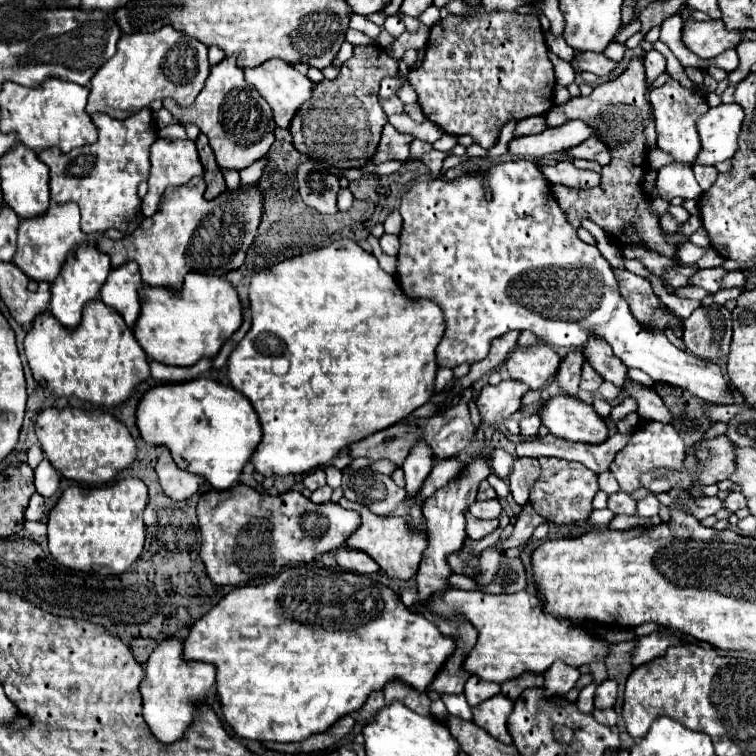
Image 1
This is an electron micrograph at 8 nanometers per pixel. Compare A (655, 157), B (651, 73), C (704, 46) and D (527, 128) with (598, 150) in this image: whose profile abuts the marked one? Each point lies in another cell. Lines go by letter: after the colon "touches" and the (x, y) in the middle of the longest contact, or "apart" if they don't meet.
A: apart
B: apart
C: apart
D: apart

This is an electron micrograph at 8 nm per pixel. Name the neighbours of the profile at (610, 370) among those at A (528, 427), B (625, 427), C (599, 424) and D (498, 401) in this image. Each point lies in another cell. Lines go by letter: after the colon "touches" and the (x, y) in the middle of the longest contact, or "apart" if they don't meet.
A: apart
B: apart
C: apart
D: apart

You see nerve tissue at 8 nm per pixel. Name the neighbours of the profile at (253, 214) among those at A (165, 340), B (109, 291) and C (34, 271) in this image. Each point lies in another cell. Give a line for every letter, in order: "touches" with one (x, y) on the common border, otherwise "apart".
A: touches (183, 280)
B: touches (137, 266)
C: touches (111, 238)

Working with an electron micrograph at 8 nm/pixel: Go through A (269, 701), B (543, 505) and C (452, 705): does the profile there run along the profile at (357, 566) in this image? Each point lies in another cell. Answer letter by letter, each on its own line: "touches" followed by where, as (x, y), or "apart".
A: touches (356, 573)
B: apart
C: apart

